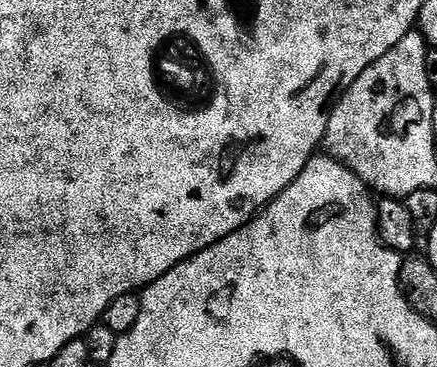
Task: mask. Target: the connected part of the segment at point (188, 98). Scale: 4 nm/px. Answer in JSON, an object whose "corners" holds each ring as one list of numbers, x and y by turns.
{"corners":[[170,32,155,44,155,52,151,52,151,81,155,83,155,92,159,92,159,100,167,108,175,108,175,112,207,112,215,104,215,96,219,96,219,72,215,72,215,64,211,64,211,56,203,52,199,40,188,32]]}

